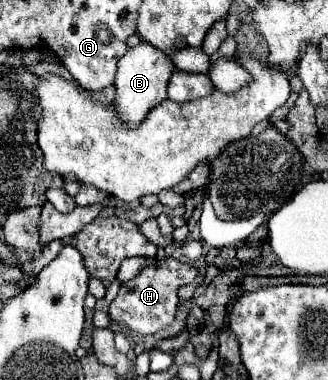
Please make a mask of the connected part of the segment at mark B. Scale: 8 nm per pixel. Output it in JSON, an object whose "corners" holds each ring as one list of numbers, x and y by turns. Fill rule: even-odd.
{"corners":[[141,41,139,45,129,47,129,51,119,59,119,71,115,75,115,99,111,103,119,119,125,121,125,125,139,125,153,107,167,99,167,83,173,73,175,65,171,59,153,45]]}

